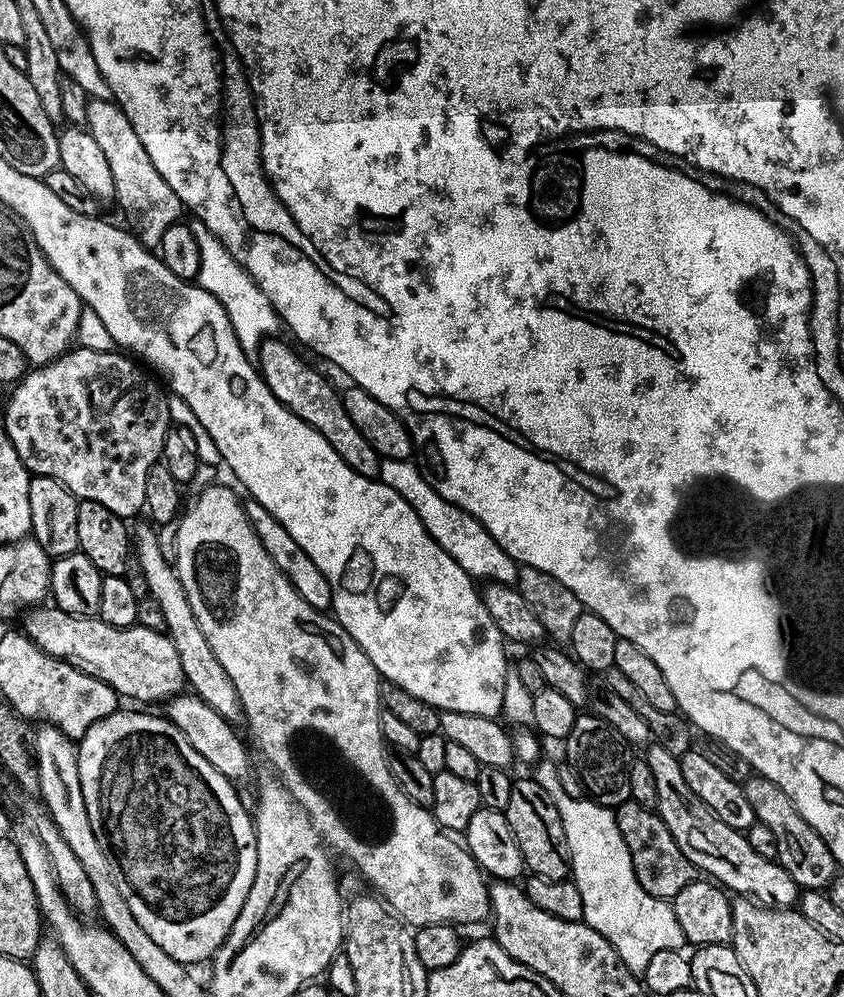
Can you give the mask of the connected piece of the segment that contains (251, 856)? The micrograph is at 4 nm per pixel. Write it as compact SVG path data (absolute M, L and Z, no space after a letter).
M117 710L101 720L95 720L86 730L86 734L78 741L76 761L78 762L78 778L82 786L82 798L86 802L86 814L90 814L90 826L94 830L94 838L98 838L98 846L102 846L102 854L112 867L114 882L118 882L118 890L122 890L122 898L126 898L126 906L130 906L130 914L180 964L193 966L211 961L212 957L224 944L224 939L230 934L242 906L246 902L246 894L250 894L250 886L254 882L256 873L256 829L253 817L244 809L240 796L235 792L233 781L227 780L190 742L172 725L172 721L163 715L151 716L148 712L124 712Z

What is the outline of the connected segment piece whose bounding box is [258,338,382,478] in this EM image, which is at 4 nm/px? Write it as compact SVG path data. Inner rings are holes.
M265 339L258 349L258 371L274 398L302 418L302 422L318 430L318 434L322 434L322 438L334 446L334 454L338 454L338 458L342 458L350 470L359 476L379 477L382 457L374 450L374 446L370 446L370 442L366 442L366 438L362 438L362 434L358 434L354 422L350 422L341 393L335 392L331 382L318 369L311 368L286 341L276 339Z

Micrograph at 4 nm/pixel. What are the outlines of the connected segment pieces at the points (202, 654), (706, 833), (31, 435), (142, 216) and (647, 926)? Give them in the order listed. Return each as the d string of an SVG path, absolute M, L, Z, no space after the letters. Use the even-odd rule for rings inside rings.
M143 522L131 533L130 540L134 545L134 564L140 567L144 575L144 584L147 595L158 602L162 614L166 617L164 632L174 642L174 650L178 650L178 662L182 662L182 674L185 685L198 697L210 710L218 710L222 718L233 726L239 725L244 719L242 702L238 698L238 690L234 690L234 682L230 682L230 674L222 670L222 662L214 658L214 650L210 650L210 642L206 642L206 634L202 634L202 626L198 626L198 618L194 618L194 610L186 598L186 590L180 581L174 564L166 560L159 545L157 529L151 523Z
M655 742L647 745L646 759L650 766L650 774L654 774L654 790L658 790L658 806L662 822L674 834L674 842L690 858L690 862L705 877L723 886L729 893L747 896L758 904L767 904L773 908L790 908L797 903L798 889L794 878L786 874L786 870L774 860L762 858L748 841L745 833L726 826L709 808L686 786L686 777L682 774L680 757L670 754L670 750L662 750Z
M79 346L73 347L56 360L51 360L49 364L42 364L29 370L20 379L19 384L11 389L12 397L9 398L8 405L4 408L4 420L2 420L2 427L6 430L14 450L18 450L18 458L22 458L22 462L28 467L29 473L32 476L58 478L58 482L62 482L62 486L66 486L66 490L74 493L77 500L98 502L102 506L106 506L106 510L118 514L120 519L130 520L130 517L134 514L139 511L141 513L145 502L146 476L149 474L149 470L156 463L159 463L159 460L163 457L166 434L169 433L172 427L170 404L168 402L168 400L170 401L169 395L158 380L156 382L143 370L146 371L135 359L125 353L116 350L99 352L98 350L90 350Z
M89 99L86 127L90 134L94 134L110 166L110 174L114 178L114 204L124 211L127 227L143 248L159 249L162 234L181 219L182 205L178 194L174 194L166 178L158 174L154 162L150 162L150 154L146 154L146 146L142 146L138 134L134 134L130 118L126 118L112 100Z
M541 759L535 765L534 778L538 786L550 794L550 802L558 806L558 814L566 830L568 855L572 857L570 876L582 894L583 923L602 934L602 938L614 946L627 968L637 974L643 973L644 967L649 964L650 958L654 958L654 954L658 954L658 950L680 950L685 947L682 926L678 926L678 918L674 918L669 901L654 898L642 890L634 874L634 862L630 862L630 850L626 850L626 842L622 842L615 811L597 804L591 798L570 798L562 790L557 765L556 760Z

